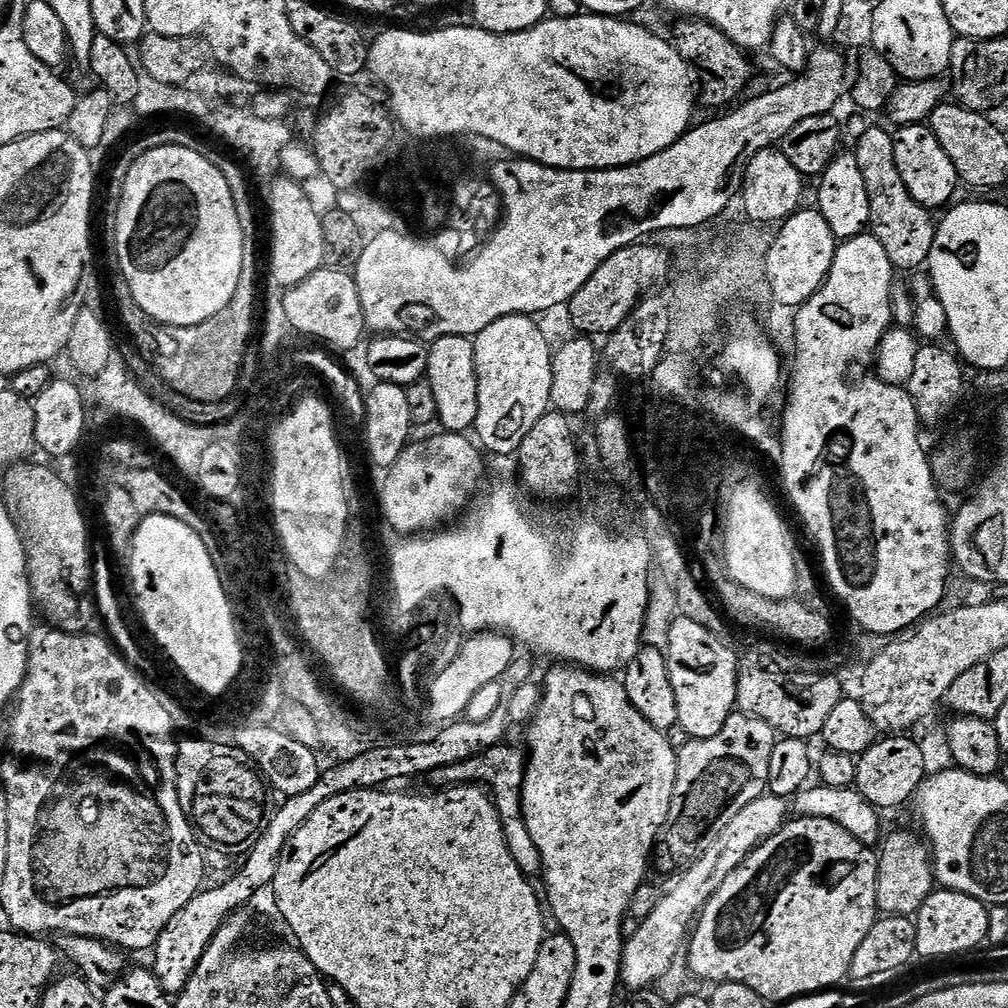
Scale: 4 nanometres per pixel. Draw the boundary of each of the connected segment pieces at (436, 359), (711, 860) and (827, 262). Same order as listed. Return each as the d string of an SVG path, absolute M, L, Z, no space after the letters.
M443 336L433 341L429 347L426 380L436 398L439 425L448 432L471 431L478 412L475 343L465 336Z
M771 794L760 796L754 802L750 802L749 806L744 806L718 837L704 846L700 855L687 869L689 872L653 906L652 913L637 926L636 933L633 936L631 933L625 939L620 967L620 979L625 989L627 987L632 988L628 990L651 989L652 966L672 964L681 955L680 947L683 944L685 947L690 925L697 919L701 909L709 903L707 900L723 886L726 880L728 882L733 877L734 870L742 866L753 849L784 826L788 818L786 812L790 810L786 804L788 802L785 797Z
M813 207L800 208L783 221L766 258L767 280L781 307L797 308L812 297L824 283L833 265L838 239L830 230L826 218Z

